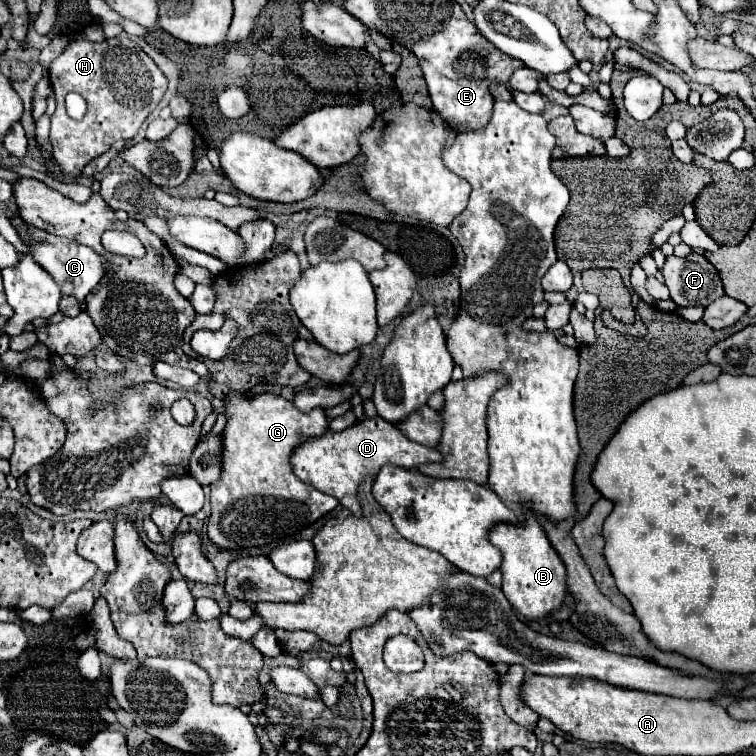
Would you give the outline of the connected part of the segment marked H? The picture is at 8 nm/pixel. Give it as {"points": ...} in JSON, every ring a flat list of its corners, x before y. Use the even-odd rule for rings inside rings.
{"points":[[116,37,102,43,84,39,68,43,66,51,50,67,50,83,56,97,56,111,50,129,52,155,66,175,78,177,86,163,106,153,116,141,132,139,138,133,144,119,160,103,168,79,138,43],[70,91,80,93,88,103,88,111,80,121,66,115,64,95]]}

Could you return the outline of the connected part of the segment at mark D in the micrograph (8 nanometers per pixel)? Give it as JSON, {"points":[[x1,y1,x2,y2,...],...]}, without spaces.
{"points":[[380,417,364,419,362,423,356,423,338,433,328,429,326,435,306,439,302,445,294,447,290,457,292,471,300,481,312,485,314,489,326,495,336,497,340,505,350,509,356,517,362,517,362,507,356,495,358,483,364,481,366,475,376,477,380,467,386,463,412,469,424,463,434,463,434,461,442,461,442,455,434,447,426,447,410,441,394,425,386,425,386,421,382,421]]}

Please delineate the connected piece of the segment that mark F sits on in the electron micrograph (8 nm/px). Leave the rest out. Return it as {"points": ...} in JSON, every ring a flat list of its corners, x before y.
{"points":[[690,253,684,259,666,257,662,275,670,289,670,297,678,307,706,307,724,295,724,287,714,265,698,253]]}

